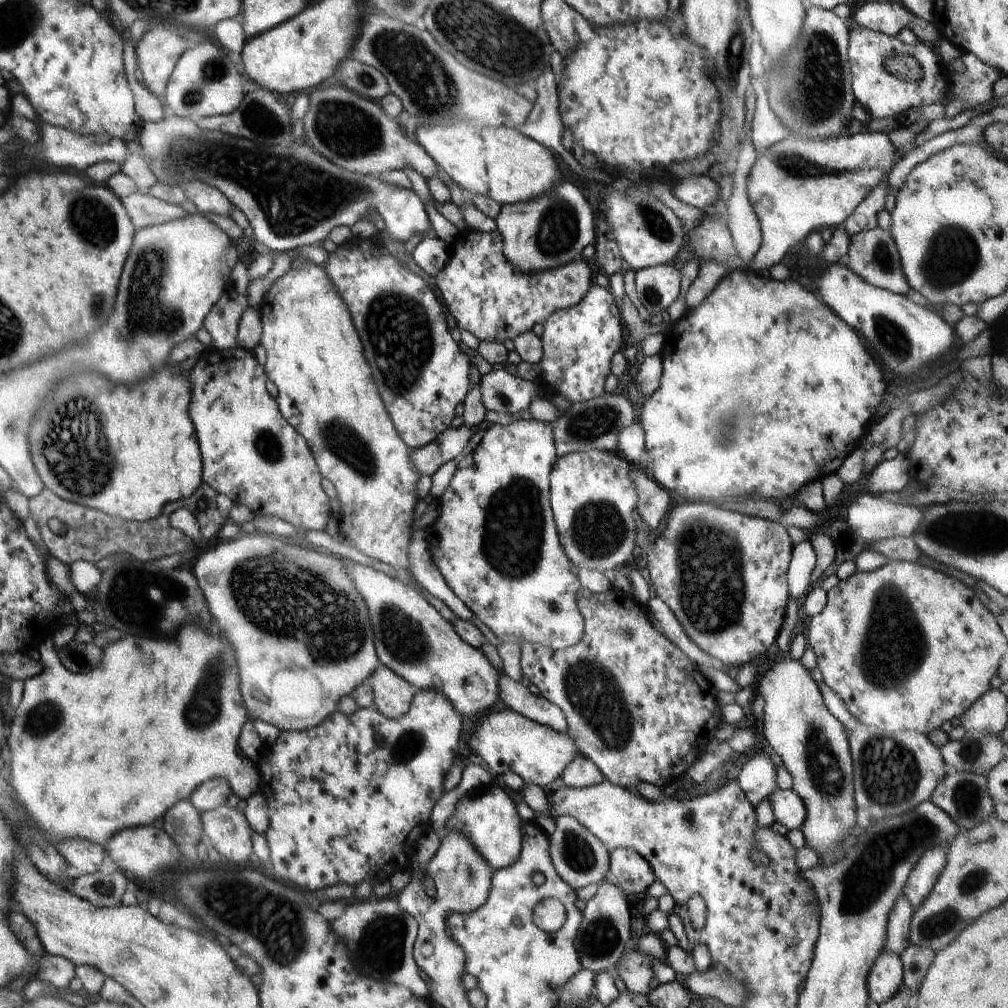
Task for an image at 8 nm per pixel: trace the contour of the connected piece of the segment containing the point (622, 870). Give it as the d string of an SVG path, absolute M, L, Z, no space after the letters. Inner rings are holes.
M616 847L609 853L609 872L627 893L644 892L656 881L649 862L632 849Z

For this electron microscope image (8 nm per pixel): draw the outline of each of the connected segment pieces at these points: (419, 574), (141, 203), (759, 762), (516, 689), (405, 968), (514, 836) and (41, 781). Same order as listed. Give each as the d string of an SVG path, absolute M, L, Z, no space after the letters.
M414 528L409 546L409 561L411 574L429 593L444 601L457 617L473 622L473 612L448 588L433 563L426 530Z
M136 191L119 199L137 230L188 215L180 205L173 205L169 199L161 201L151 194L143 195Z
M760 753L746 760L736 779L739 789L752 808L756 808L761 800L768 798L777 788L776 772L769 754Z
M502 673L497 680L498 698L514 712L530 720L568 735L569 728L561 708L546 700L542 695L530 693L520 681Z
M396 893L385 898L364 898L363 901L354 902L347 906L345 914L331 921L335 930L348 944L351 959L357 967L365 974L374 977L377 981L394 981L402 985L406 990L410 989L416 996L429 998L429 988L420 977L418 966L413 957L413 944L417 939L417 920L398 904Z
M498 785L480 786L466 793L458 802L453 814L448 818L444 828L436 834L442 838L452 831L462 833L479 852L479 855L494 869L500 870L518 860L522 844L522 827L524 821L516 811L511 796Z
M184 622L182 628L178 628L174 640L168 638L140 638L130 636L109 642L101 651L102 656L98 666L86 673L70 673L59 661L54 641L50 637L41 640L37 649L40 654L38 664L42 664L40 673L32 675L23 681L23 695L17 706L14 722L9 726L10 734L7 736L8 750L12 754L12 786L20 798L20 802L26 806L30 818L34 824L38 824L48 840L62 840L62 838L90 838L90 842L102 844L110 834L122 830L122 828L134 828L150 825L162 818L167 810L176 804L176 801L188 800L191 794L204 782L221 778L226 779L232 792L240 799L247 799L261 792L260 783L262 777L258 770L257 762L251 761L240 753L238 737L242 732L243 724L249 720L240 688L240 677L235 657L234 647L230 641L220 634L212 634L204 630L198 624Z

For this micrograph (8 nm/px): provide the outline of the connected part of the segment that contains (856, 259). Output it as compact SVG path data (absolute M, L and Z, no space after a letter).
M879 226L869 231L852 234L848 253L842 261L854 274L878 288L888 289L899 295L907 295L911 288L902 272L901 260L894 239L889 232L882 230Z

